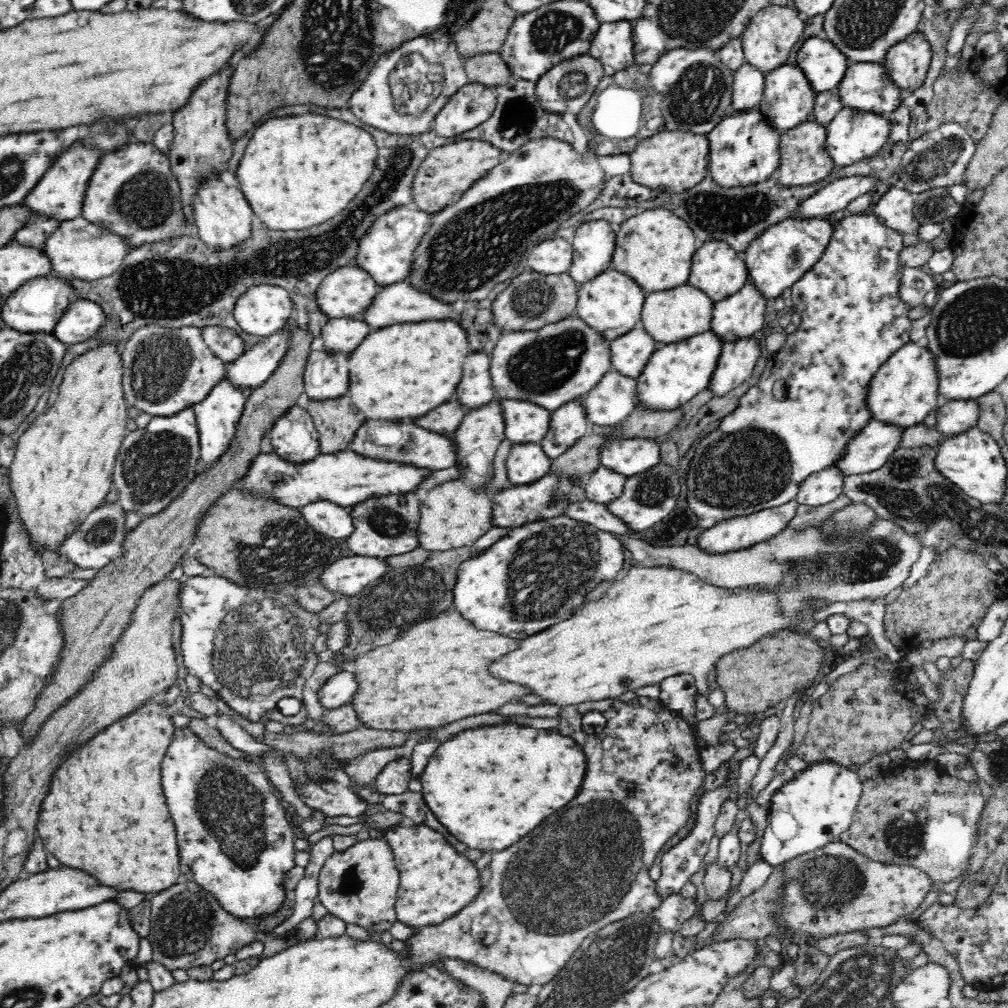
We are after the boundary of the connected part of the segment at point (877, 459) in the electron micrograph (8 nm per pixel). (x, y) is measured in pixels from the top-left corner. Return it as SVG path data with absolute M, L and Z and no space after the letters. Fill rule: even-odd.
M873 419L868 426L848 444L844 456L834 465L840 467L840 469L846 473L846 476L880 470L880 468L888 462L888 458L901 447L902 434L904 434L905 429L906 428L897 426L896 424L889 424L882 420Z

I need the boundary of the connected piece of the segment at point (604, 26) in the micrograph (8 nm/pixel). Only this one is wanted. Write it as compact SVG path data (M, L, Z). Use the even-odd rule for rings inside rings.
M621 20L602 23L589 54L616 71L635 65L632 22Z

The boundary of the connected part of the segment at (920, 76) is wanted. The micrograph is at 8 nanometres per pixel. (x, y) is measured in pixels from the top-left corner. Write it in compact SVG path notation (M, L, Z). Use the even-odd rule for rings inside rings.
M912 33L888 50L884 65L888 67L890 77L902 90L908 91L924 84L932 56L932 47L924 34Z

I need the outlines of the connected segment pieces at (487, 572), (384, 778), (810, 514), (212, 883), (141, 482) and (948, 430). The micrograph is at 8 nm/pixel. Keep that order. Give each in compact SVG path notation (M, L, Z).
M562 515L524 523L460 564L454 586L453 608L480 630L492 630L512 638L532 637L556 622L568 620L570 612L582 606L584 596L590 590L623 574L624 562L624 548L617 537L584 521Z
M411 758L398 759L384 766L383 770L377 775L374 787L382 793L402 794L408 790L408 784L412 779L410 768L412 768Z
M843 493L834 502L828 502L828 504L820 506L801 504L783 530L786 530L786 528L789 528L789 530L806 530L810 526L816 527L822 519L829 517L836 509L841 509L844 505L847 505L850 500Z
M188 727L176 728L175 738L170 745L171 748L162 762L162 789L164 789L164 795L168 798L168 806L172 810L172 818L176 822L176 830L178 830L177 843L180 846L179 856L182 873L188 881L199 884L203 890L214 895L214 899L218 901L221 908L234 918L239 918L239 920L260 920L260 918L278 916L278 912L284 910L284 902L288 902L288 898L286 897L289 892L289 886L286 885L286 874L296 866L296 846L294 846L296 834L286 819L286 812L282 808L282 804L280 804L276 787L265 775L261 762L256 762L252 759L248 761L228 759L228 756L210 749Z
M192 408L182 410L174 417L152 417L145 428L130 431L122 442L122 448L114 464L114 489L118 492L118 503L126 512L136 512L142 516L160 512L168 503L188 486L197 475L196 464L201 459L199 453L199 432Z
M977 398L952 399L938 408L936 426L944 434L952 437L976 427L980 420L982 406Z

